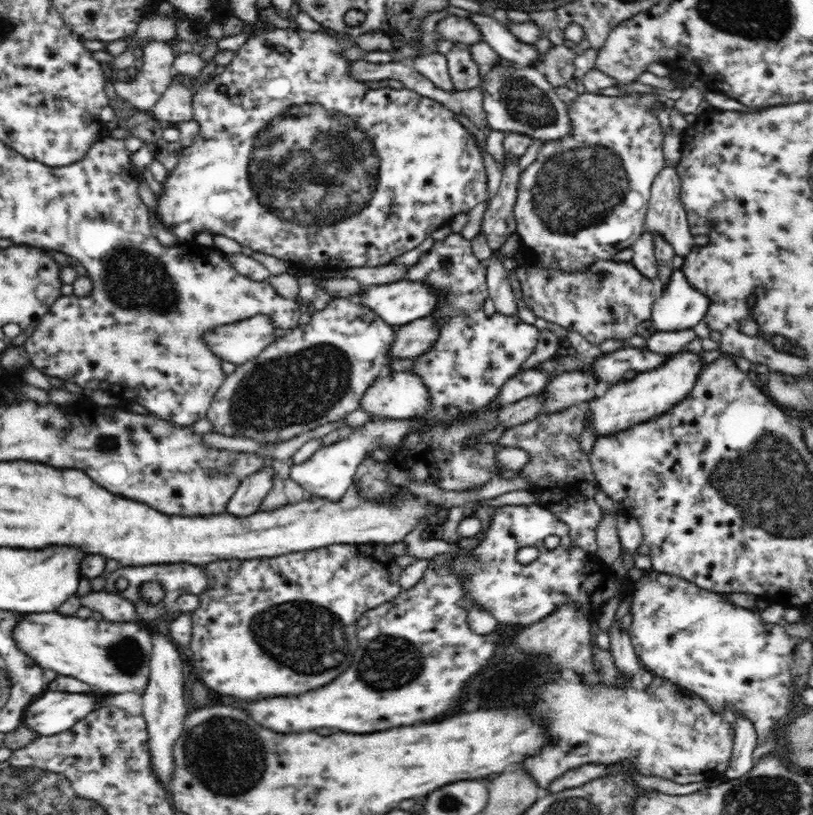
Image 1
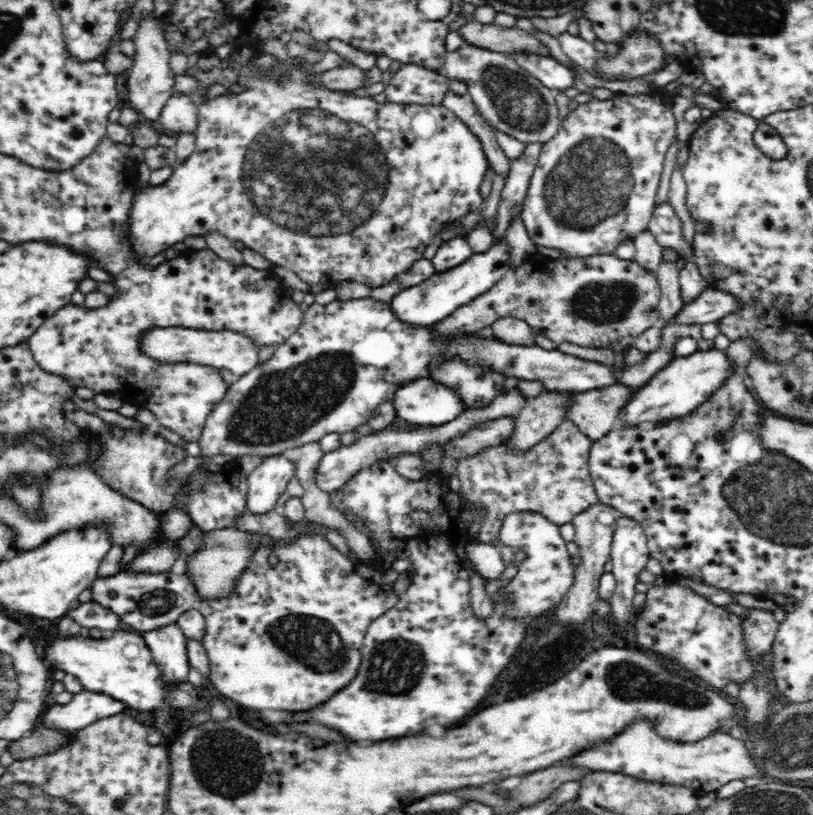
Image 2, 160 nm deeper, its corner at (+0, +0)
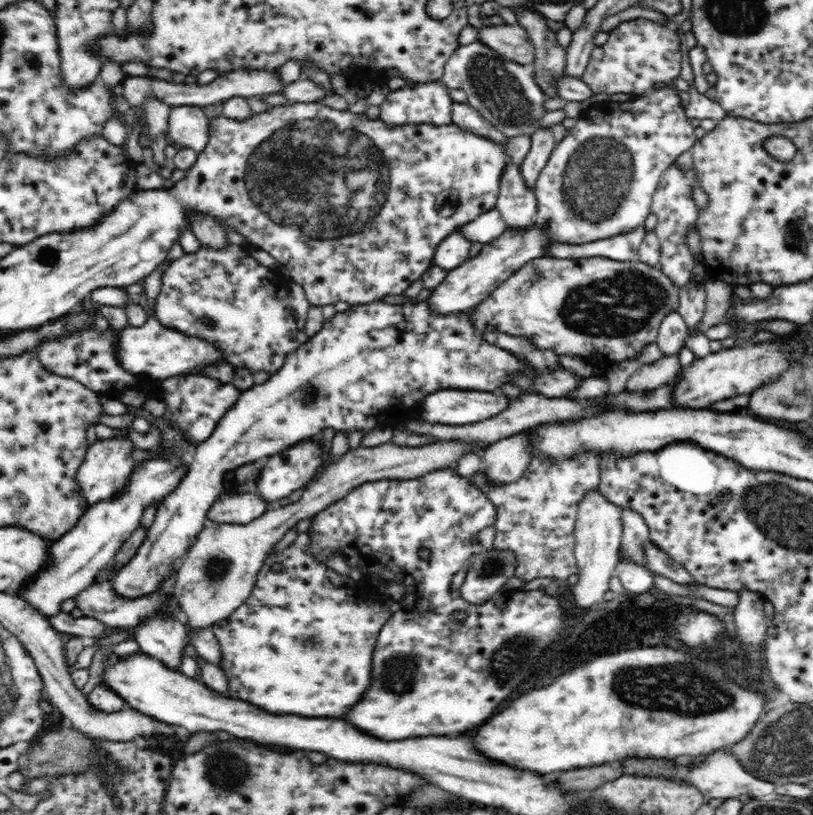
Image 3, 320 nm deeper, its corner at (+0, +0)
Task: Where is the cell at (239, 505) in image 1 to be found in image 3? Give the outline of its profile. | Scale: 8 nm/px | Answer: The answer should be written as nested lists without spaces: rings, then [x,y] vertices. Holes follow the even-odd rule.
[[[319,437],[295,444],[278,454],[269,457],[263,468],[260,469],[260,476],[256,480],[256,485],[260,491],[260,497],[272,507],[276,506],[280,498],[290,496],[294,490],[305,488],[308,482],[316,476],[318,468],[326,462],[326,453],[318,441]]]

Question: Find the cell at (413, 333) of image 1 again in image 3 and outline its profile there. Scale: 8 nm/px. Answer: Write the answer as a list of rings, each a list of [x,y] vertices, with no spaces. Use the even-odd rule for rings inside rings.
[[[592,256],[590,258],[571,258],[560,259],[552,257],[542,257],[530,260],[520,268],[518,272],[512,274],[500,287],[492,291],[480,304],[468,311],[468,317],[472,321],[472,326],[478,332],[484,331],[500,331],[504,334],[511,334],[512,336],[521,336],[527,338],[536,348],[543,348],[544,350],[551,350],[559,356],[580,356],[584,359],[589,359],[594,354],[604,356],[612,363],[619,363],[622,360],[637,360],[640,356],[640,350],[650,344],[650,342],[657,342],[657,332],[661,320],[666,318],[666,314],[678,310],[678,287],[668,276],[665,276],[658,268],[649,264],[644,264],[638,261],[618,262],[617,260],[610,260],[603,256]]]

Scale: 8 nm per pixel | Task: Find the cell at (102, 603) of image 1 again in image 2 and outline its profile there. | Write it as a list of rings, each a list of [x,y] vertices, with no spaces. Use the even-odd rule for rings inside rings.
[[[93,600],[81,603],[77,608],[67,612],[70,619],[87,629],[97,628],[103,632],[111,633],[120,629],[122,621],[107,606],[102,606]]]

